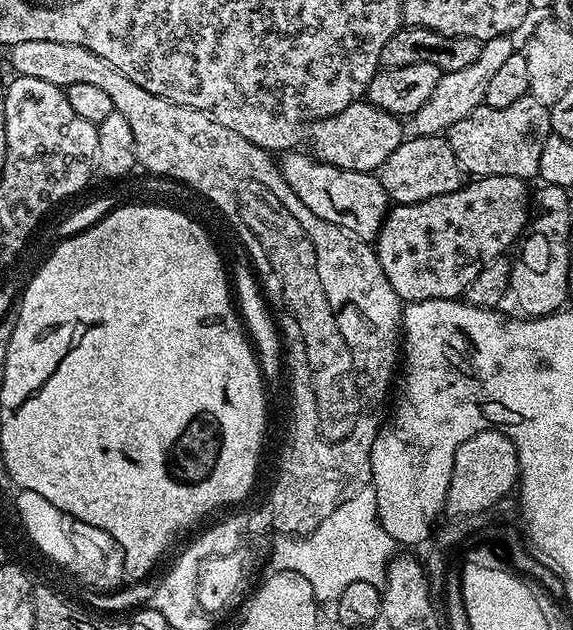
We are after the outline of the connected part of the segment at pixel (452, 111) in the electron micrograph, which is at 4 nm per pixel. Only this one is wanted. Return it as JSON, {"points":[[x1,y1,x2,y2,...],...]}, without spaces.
{"points":[[502,35,496,39,489,39,483,43,481,57,473,61,466,69,457,69,440,74,437,83,437,89,433,89,433,97,417,109,415,115,410,116,410,130,417,135,443,135,450,127,457,125,461,117,469,117,473,109,484,106,483,98,485,97,485,88,488,87,489,81,497,74,497,69,511,55,516,54,517,47,511,44,512,40,508,36]]}

